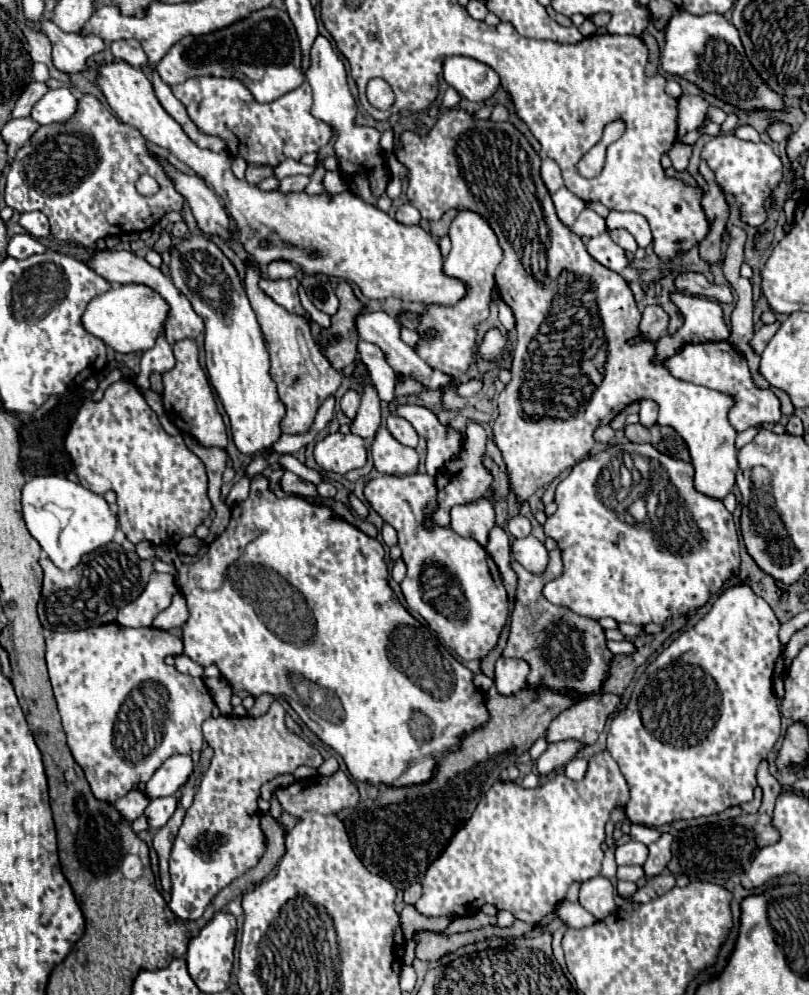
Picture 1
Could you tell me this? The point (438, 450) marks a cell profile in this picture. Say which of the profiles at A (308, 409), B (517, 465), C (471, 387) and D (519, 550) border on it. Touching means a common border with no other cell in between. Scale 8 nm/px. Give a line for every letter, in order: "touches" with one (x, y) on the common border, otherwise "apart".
A: apart
B: apart
C: apart
D: apart

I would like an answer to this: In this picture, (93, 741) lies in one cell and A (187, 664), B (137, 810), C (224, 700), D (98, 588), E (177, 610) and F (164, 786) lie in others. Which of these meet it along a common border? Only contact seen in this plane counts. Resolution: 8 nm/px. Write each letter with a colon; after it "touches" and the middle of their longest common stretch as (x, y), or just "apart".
A: touches (186, 673)
B: touches (126, 794)
C: touches (208, 690)
D: touches (80, 629)
E: touches (160, 628)
F: touches (161, 766)

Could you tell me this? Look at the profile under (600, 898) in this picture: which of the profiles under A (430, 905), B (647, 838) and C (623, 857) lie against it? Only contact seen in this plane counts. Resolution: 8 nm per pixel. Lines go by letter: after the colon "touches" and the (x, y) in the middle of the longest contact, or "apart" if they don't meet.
A: touches (590, 878)
B: apart
C: apart

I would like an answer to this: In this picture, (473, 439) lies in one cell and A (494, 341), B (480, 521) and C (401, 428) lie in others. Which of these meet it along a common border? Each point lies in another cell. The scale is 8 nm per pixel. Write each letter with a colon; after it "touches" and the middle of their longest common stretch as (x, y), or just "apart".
A: apart
B: touches (461, 503)
C: apart

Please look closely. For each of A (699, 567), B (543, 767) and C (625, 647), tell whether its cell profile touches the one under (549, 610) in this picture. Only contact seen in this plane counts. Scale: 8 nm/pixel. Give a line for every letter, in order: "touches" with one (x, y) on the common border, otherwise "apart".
A: touches (560, 604)
B: touches (568, 739)
C: touches (609, 649)

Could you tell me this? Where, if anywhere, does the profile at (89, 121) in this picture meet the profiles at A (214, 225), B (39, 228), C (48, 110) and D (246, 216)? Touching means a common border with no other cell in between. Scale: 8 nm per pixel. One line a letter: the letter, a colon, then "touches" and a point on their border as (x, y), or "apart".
A: touches (166, 175)
B: touches (43, 214)
C: touches (63, 121)
D: touches (127, 123)

